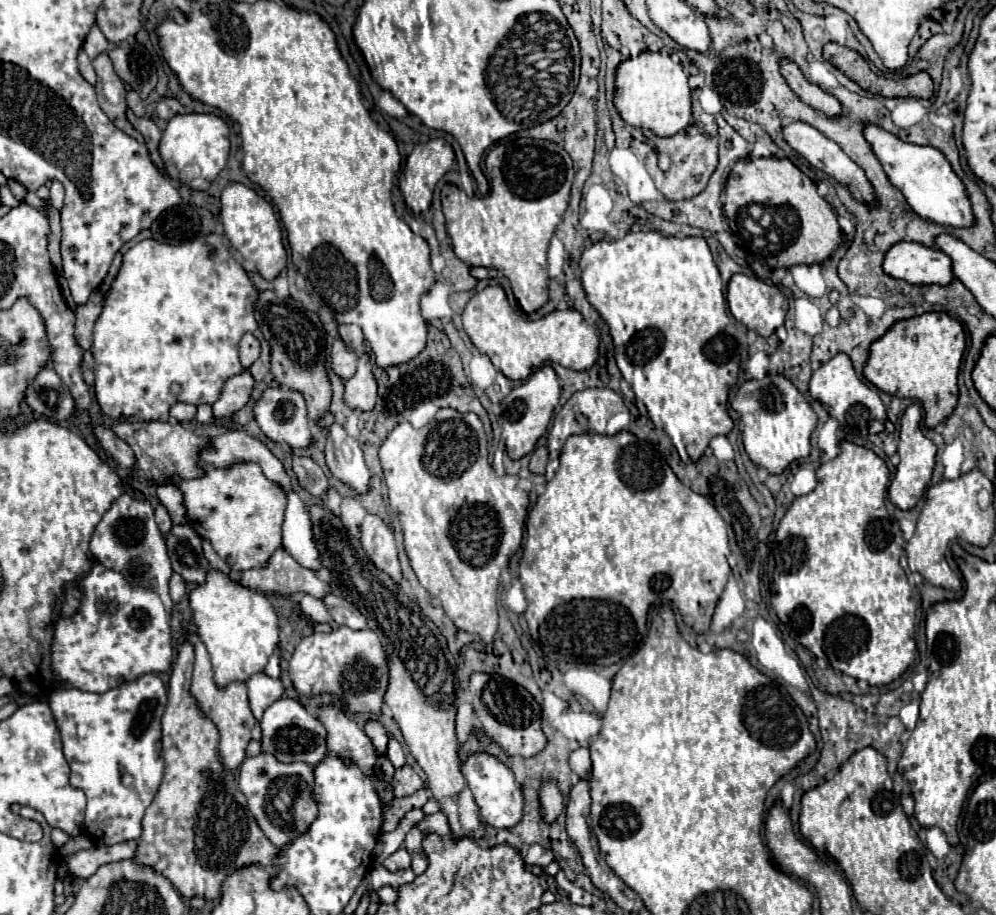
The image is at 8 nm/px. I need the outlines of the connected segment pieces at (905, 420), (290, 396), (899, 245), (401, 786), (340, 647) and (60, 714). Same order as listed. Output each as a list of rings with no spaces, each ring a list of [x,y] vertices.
[[[910,404],[902,418],[900,418],[900,442],[898,442],[898,456],[900,456],[900,464],[896,466],[896,476],[890,482],[888,488],[888,498],[892,504],[896,504],[902,510],[910,510],[916,506],[916,502],[924,496],[926,486],[932,478],[932,470],[934,470],[934,456],[936,456],[936,446],[932,440],[928,440],[922,432],[920,432],[920,406],[918,404]]]
[[[284,386],[266,388],[254,404],[254,418],[260,430],[274,442],[286,442],[290,448],[306,448],[312,432],[306,420],[302,394],[288,392]]]
[[[896,242],[882,262],[886,274],[908,284],[950,284],[952,260],[942,252],[918,242]]]
[[[406,764],[402,768],[396,770],[392,782],[392,792],[396,798],[406,798],[406,796],[412,796],[416,790],[420,790],[424,786],[424,782],[420,780],[420,776]]]
[[[340,626],[330,634],[314,632],[302,638],[288,664],[288,674],[299,695],[332,692],[334,696],[340,696],[350,712],[366,712],[372,716],[380,712],[382,696],[386,692],[386,666],[388,660],[384,646],[372,630],[350,630],[346,626]]]
[[[144,674],[106,694],[56,690],[50,696],[50,708],[62,734],[64,756],[72,768],[70,784],[84,790],[88,798],[86,836],[98,846],[138,840],[142,834],[142,816],[164,776],[160,718],[166,700],[166,688],[156,674]]]

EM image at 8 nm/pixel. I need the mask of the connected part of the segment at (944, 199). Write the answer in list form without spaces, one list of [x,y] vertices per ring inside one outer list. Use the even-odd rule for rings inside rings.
[[[872,122],[864,126],[862,134],[866,142],[870,142],[870,148],[880,160],[890,182],[904,194],[904,198],[908,200],[908,204],[920,218],[936,222],[936,224],[944,224],[944,226],[956,226],[956,228],[972,224],[974,216],[972,216],[972,208],[970,208],[964,184],[954,174],[948,160],[938,148],[902,142],[898,136],[894,136],[892,132]]]

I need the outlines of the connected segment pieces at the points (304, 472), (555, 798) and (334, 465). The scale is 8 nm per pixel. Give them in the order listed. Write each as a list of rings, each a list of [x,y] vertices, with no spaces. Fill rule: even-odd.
[[[294,456],[292,460],[292,470],[300,482],[300,486],[310,492],[312,496],[320,496],[326,492],[328,488],[328,480],[326,474],[322,472],[322,468],[312,462],[310,458],[302,458],[302,456]]]
[[[556,782],[544,784],[538,796],[540,796],[540,804],[542,804],[540,812],[542,812],[542,816],[544,816],[544,822],[554,822],[556,816],[564,810],[562,794],[560,794]]]
[[[332,424],[326,436],[326,466],[332,476],[342,480],[344,484],[356,488],[360,494],[368,490],[370,472],[364,464],[362,450],[358,442],[346,434],[340,424]]]

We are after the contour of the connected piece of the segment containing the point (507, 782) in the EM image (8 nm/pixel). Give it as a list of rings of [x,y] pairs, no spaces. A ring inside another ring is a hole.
[[[476,752],[470,754],[462,762],[462,774],[468,780],[468,786],[474,794],[474,802],[478,804],[480,818],[484,824],[490,824],[494,828],[512,828],[518,824],[524,816],[524,794],[518,786],[512,770],[496,756],[488,752]]]

